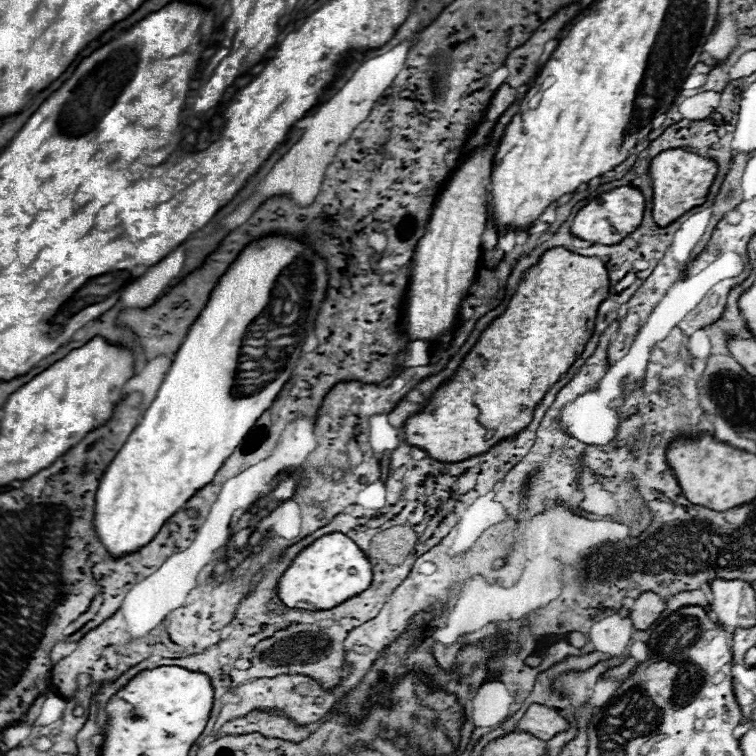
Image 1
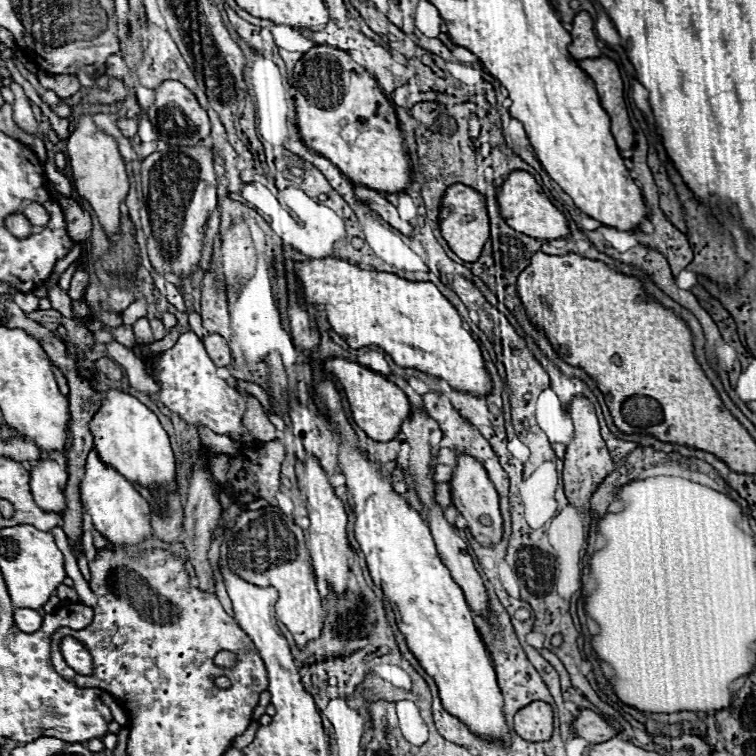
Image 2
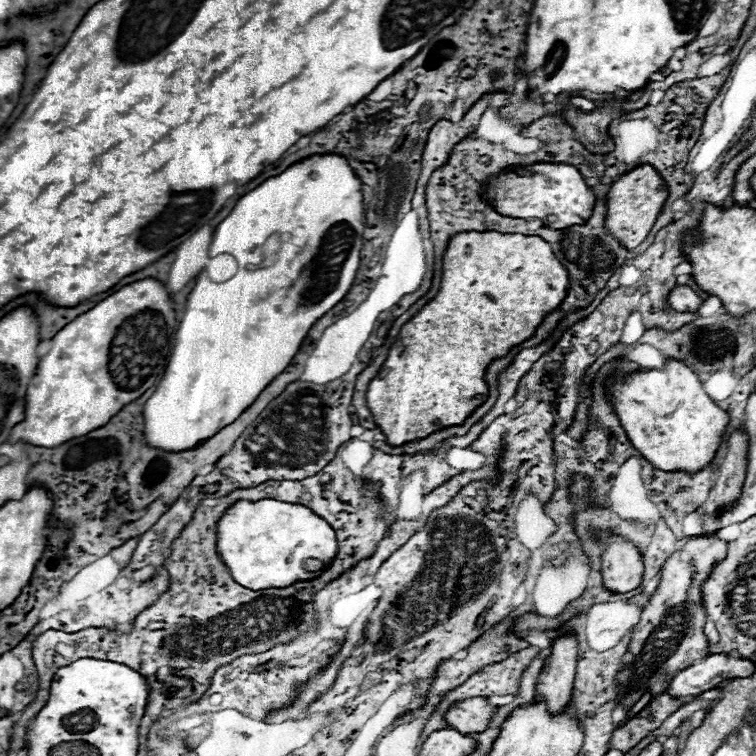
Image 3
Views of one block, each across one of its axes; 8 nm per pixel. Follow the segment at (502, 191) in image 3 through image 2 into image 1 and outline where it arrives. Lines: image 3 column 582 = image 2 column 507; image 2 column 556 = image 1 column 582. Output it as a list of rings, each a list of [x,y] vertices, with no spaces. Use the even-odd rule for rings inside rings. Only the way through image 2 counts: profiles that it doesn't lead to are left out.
[[[622,186],[616,188],[612,192],[600,194],[596,200],[588,202],[572,220],[572,234],[590,242],[598,242],[598,244],[606,244],[612,246],[620,240],[624,240],[632,230],[636,230],[636,226],[640,226],[642,216],[644,216],[644,208],[646,208],[646,198],[644,194],[634,188],[634,186]]]

